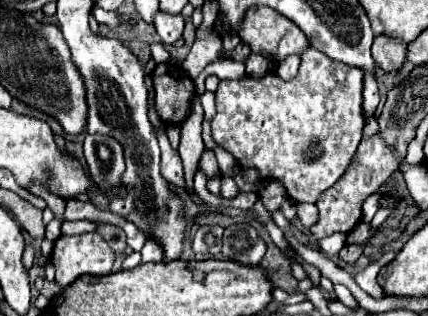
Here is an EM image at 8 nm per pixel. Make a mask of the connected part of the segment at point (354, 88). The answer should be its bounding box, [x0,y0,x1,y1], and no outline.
[212,48,364,204]

